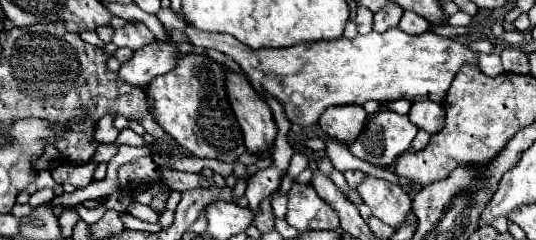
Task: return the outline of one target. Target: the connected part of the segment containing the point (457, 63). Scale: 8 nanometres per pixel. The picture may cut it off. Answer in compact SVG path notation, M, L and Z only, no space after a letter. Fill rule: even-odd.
M189 25L185 33L193 45L205 45L233 57L253 83L254 90L260 95L265 92L265 96L269 91L283 105L289 121L298 125L313 125L331 105L361 105L371 99L379 103L395 99L431 99L441 103L461 67L479 67L477 53L463 41L433 31L407 35L399 27L391 27L383 33L371 31L357 35L351 41L341 37L287 49L251 49L231 35L207 33L193 25ZM295 95L301 97L297 105Z

